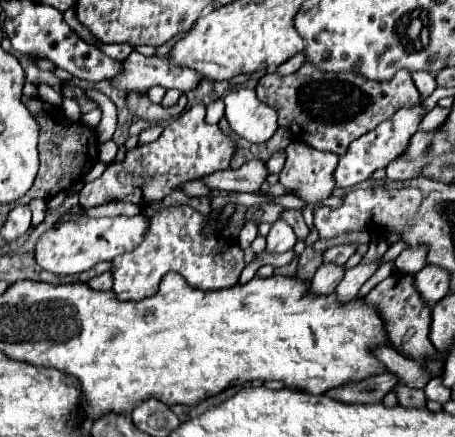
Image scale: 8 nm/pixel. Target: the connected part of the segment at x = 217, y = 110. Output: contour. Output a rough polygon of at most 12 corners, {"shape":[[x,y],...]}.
{"shape":[[218,98],[206,106],[206,122],[224,118],[224,102]]}

